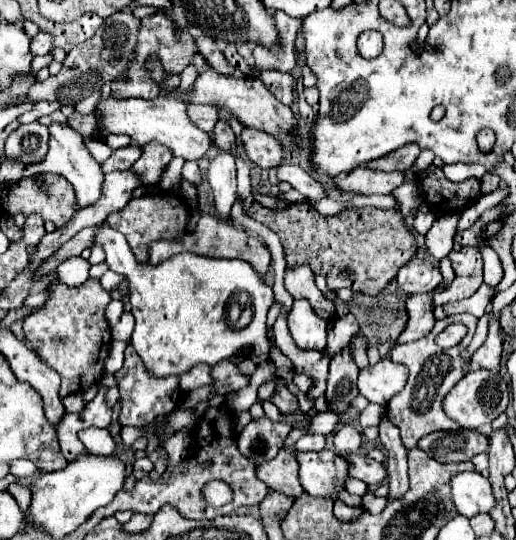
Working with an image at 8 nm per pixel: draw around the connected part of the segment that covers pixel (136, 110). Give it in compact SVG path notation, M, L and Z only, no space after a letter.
M187 66L181 72L183 80L175 94L157 96L153 100L141 100L141 98L113 100L113 98L109 98L105 102L99 102L97 112L103 114L103 128L111 134L127 134L141 148L153 140L153 142L159 142L159 144L171 148L173 156L181 156L185 160L201 160L207 154L207 150L211 148L213 140L205 130L201 130L199 126L195 126L191 122L191 118L187 116L189 104L185 100L181 100L181 96L193 88L193 82L197 76L199 76L197 70Z

